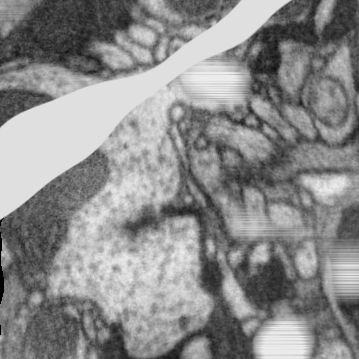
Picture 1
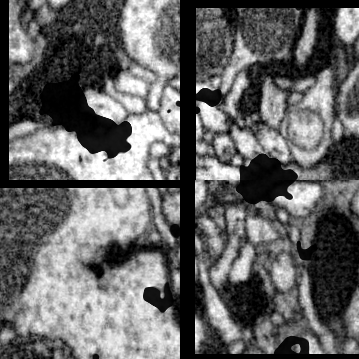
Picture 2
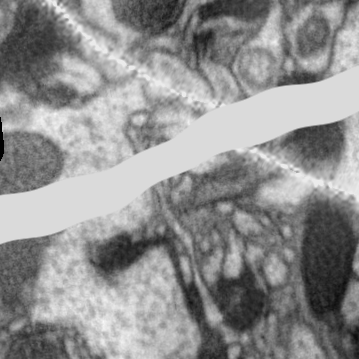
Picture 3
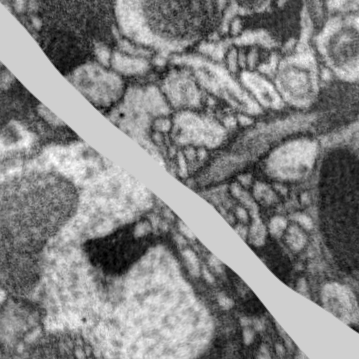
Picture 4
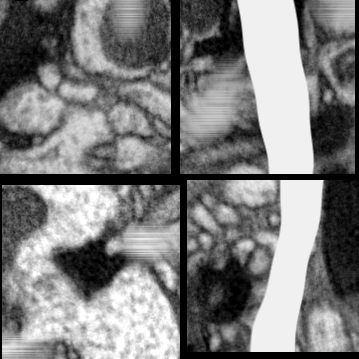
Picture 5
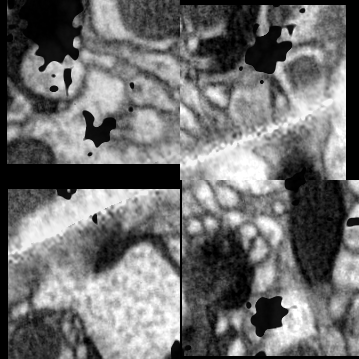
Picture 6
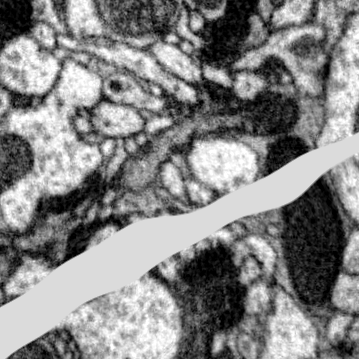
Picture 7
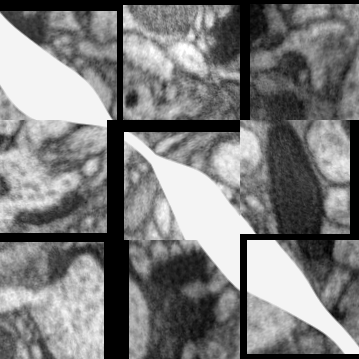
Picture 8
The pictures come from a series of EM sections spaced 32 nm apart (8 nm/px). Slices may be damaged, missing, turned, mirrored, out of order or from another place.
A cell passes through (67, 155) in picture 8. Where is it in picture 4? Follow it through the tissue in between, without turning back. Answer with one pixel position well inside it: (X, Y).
(190, 129)

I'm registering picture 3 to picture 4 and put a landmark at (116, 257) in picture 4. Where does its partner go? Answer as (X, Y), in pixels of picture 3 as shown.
(115, 258)

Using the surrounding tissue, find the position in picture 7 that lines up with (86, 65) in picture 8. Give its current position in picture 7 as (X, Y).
(64, 56)

